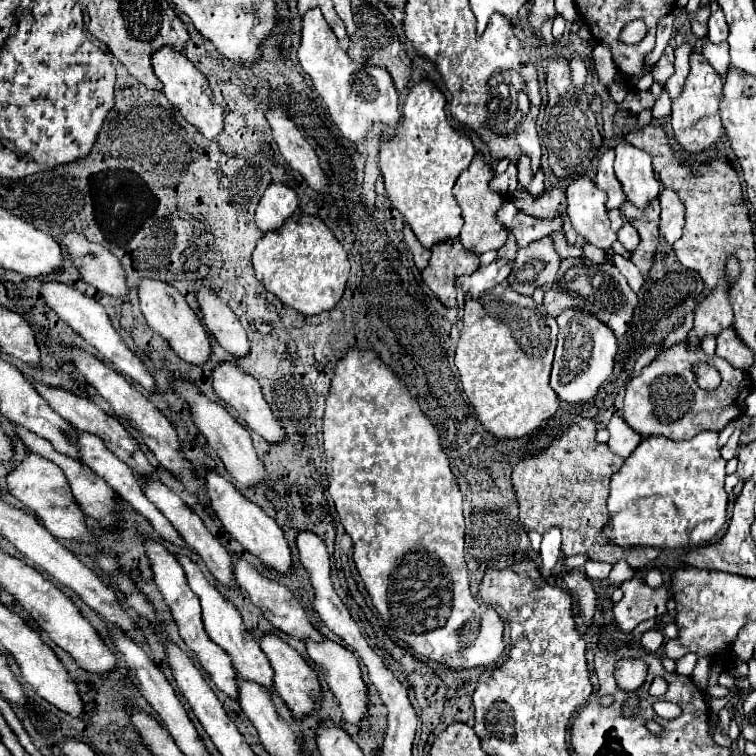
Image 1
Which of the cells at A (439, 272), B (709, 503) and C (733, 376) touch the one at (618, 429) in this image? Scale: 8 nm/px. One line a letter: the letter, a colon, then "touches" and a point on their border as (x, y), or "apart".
A: apart
B: touches (634, 448)
C: touches (630, 426)

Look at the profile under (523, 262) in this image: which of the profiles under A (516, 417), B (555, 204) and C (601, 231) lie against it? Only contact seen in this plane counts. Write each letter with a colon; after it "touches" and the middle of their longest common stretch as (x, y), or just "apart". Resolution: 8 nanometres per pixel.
A: touches (516, 291)
B: apart
C: apart

